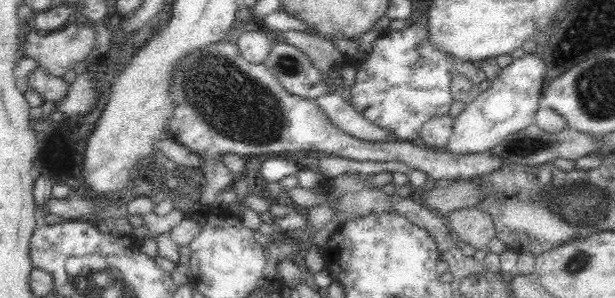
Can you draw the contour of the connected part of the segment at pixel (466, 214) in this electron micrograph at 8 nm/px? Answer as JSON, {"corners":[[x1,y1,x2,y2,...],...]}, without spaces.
{"corners":[[477,207,451,213,447,219,447,227,455,239,473,247,475,253,489,251,489,243,497,239,497,231,491,217,477,211]]}

